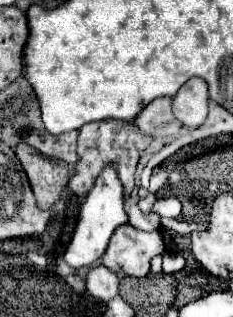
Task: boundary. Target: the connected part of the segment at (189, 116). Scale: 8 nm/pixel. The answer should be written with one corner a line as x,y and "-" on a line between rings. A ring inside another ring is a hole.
191,77
173,97
173,115
185,127
199,127
207,117
209,87
201,77

